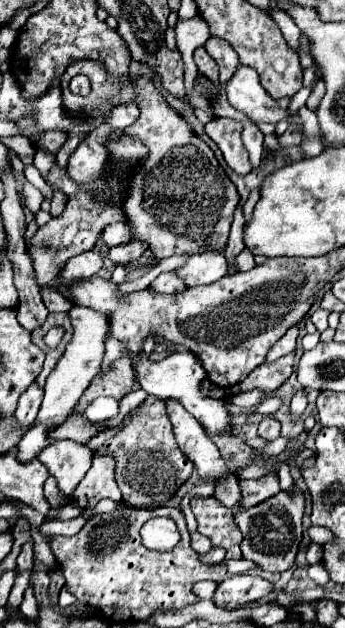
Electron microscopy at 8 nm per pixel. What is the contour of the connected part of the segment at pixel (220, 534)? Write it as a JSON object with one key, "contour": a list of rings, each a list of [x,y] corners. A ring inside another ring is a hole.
{"contour":[[[193,497],[191,499],[191,511],[197,519],[197,531],[205,537],[211,539],[211,545],[217,545],[217,547],[223,547],[227,551],[227,557],[225,559],[241,559],[241,541],[243,541],[243,535],[235,523],[235,511],[227,509],[227,511],[221,511],[221,503],[215,499],[215,497]]]}

